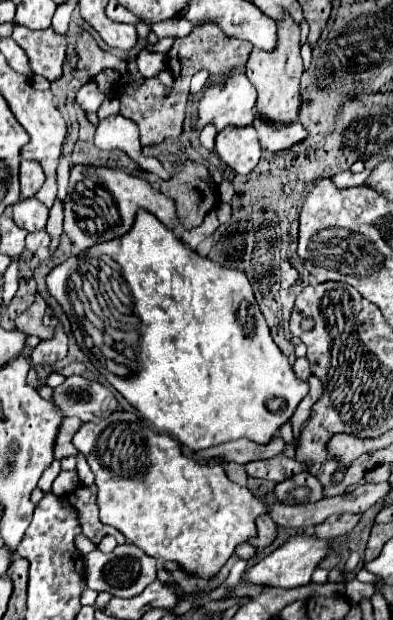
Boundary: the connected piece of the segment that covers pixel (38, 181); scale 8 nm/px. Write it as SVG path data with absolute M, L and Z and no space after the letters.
M22 159L20 163L20 197L32 197L38 193L38 189L44 185L44 171L38 165L38 161Z

